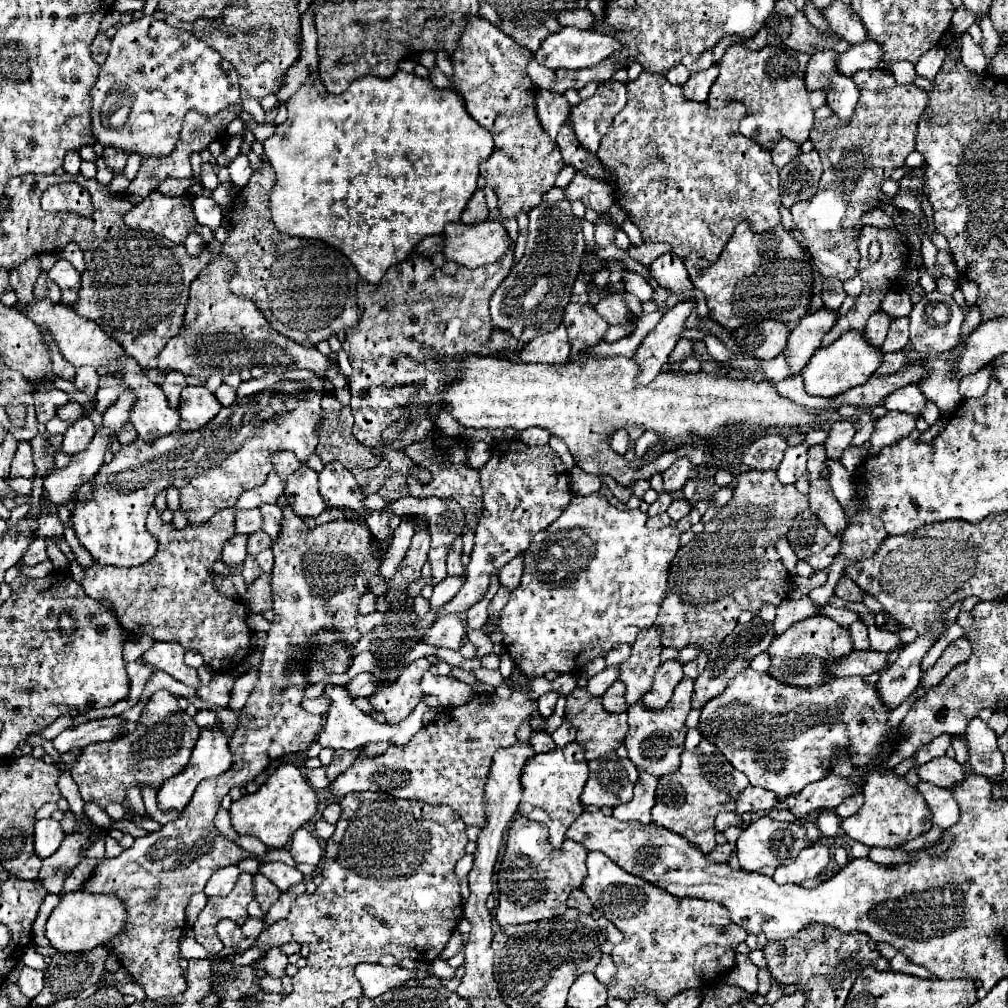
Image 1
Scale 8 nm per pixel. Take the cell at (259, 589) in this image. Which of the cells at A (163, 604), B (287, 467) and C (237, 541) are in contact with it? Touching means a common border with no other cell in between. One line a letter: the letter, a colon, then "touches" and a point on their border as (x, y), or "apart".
A: touches (245, 604)
B: apart
C: apart

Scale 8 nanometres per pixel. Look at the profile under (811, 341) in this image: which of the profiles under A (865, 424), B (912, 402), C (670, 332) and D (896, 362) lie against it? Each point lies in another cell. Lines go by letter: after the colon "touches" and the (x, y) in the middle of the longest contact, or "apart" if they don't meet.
A: apart
B: apart
C: apart
D: apart

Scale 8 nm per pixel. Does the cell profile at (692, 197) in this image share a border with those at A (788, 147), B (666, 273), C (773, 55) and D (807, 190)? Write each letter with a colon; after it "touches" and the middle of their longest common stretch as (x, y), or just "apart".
A: touches (772, 161)
B: touches (676, 255)
C: touches (741, 121)
D: touches (779, 188)

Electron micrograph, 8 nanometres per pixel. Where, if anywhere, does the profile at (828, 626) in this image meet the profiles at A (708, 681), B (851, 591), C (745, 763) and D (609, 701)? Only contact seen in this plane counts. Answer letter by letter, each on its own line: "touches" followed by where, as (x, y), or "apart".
A: touches (770, 642)
B: apart
C: touches (796, 684)
D: apart

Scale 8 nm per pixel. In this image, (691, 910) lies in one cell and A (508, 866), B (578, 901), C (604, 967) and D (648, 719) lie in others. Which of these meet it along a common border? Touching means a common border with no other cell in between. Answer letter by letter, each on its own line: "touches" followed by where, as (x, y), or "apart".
A: touches (586, 869)
B: touches (588, 898)
C: touches (615, 968)
D: apart

